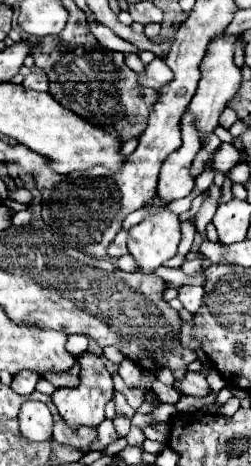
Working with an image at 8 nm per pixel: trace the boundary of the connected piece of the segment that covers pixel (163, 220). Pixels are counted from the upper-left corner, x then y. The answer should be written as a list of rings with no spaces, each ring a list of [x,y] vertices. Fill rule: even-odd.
[[[168,209],[146,215],[128,231],[128,251],[136,259],[140,273],[154,273],[156,267],[172,259],[178,243],[180,219]]]

